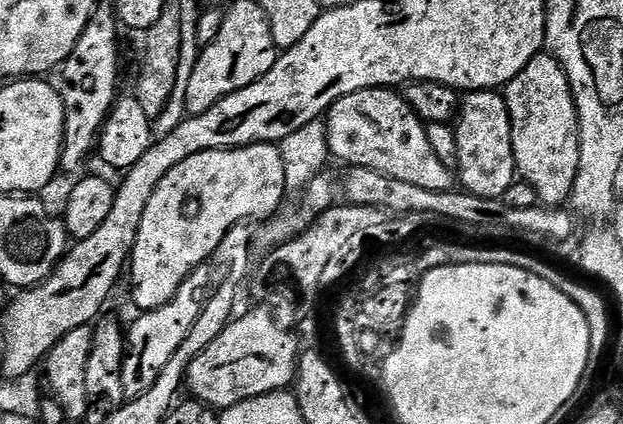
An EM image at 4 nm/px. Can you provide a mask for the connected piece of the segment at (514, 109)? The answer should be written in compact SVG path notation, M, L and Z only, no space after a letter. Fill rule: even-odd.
M548 53L536 55L527 69L503 88L503 94L511 117L518 176L533 186L544 206L557 209L568 204L579 173L581 130L573 90L560 61Z

